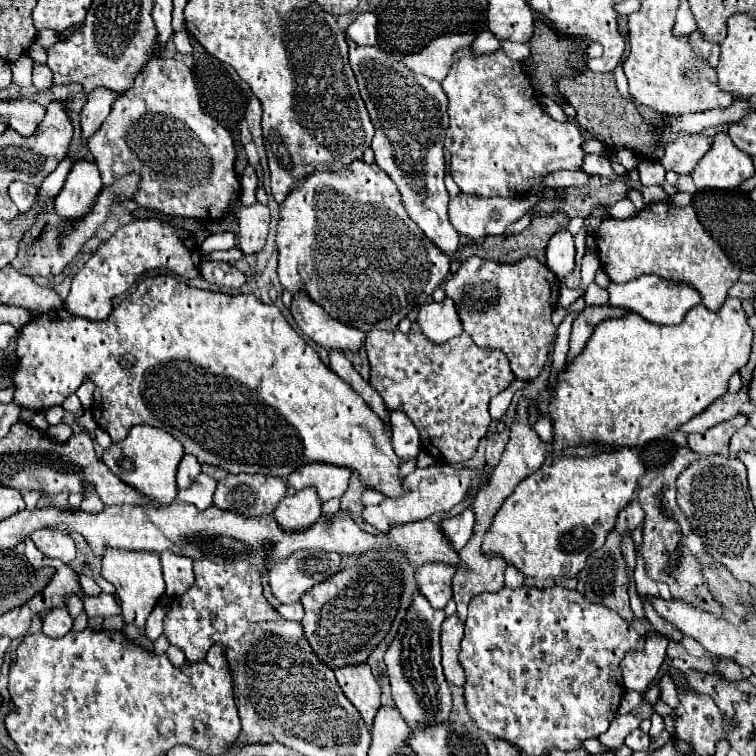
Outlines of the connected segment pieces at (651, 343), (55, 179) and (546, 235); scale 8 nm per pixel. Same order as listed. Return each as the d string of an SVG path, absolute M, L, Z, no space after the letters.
M728 298L718 312L710 312L698 304L676 326L646 322L638 314L602 320L582 354L574 358L574 362L566 362L558 372L558 386L546 386L536 398L538 418L546 410L546 416L554 424L548 458L552 460L554 454L562 454L568 446L600 444L610 448L636 448L650 440L670 436L678 426L698 416L728 390L728 378L748 362L750 344L752 330L738 298Z
M62 160L62 162L58 164L58 168L42 182L42 186L40 186L42 198L46 198L46 196L56 196L56 194L58 194L58 190L62 188L62 184L64 184L64 180L66 180L66 174L68 174L70 166L72 166L72 160Z
M554 212L550 216L536 216L532 220L532 224L520 232L520 234L512 234L512 236L486 236L482 244L466 244L466 246L460 246L460 250L456 252L456 258L458 260L466 260L470 256L480 256L484 260L494 260L494 262L518 262L526 256L532 256L532 258L538 258L540 262L544 262L544 250L546 250L546 244L548 240L552 238L552 234L564 230L568 226L568 216L564 212Z

